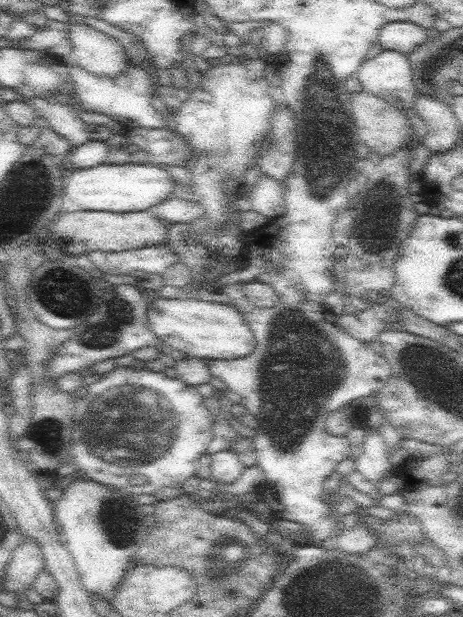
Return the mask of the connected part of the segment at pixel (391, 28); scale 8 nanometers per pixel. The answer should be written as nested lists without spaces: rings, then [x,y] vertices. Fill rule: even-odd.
[[[411,21],[383,25],[378,39],[385,51],[397,50],[404,54],[410,54],[425,41],[429,41],[426,30]]]

